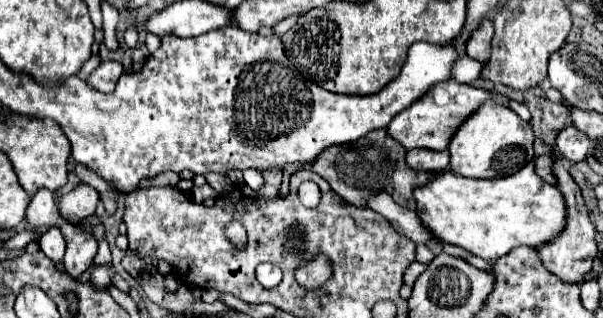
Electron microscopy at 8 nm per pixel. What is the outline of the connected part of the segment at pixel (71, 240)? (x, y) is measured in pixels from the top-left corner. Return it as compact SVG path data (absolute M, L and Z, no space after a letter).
M60 219L58 229L66 239L66 255L64 255L64 269L72 277L80 277L94 261L98 251L98 241L92 233L82 227L70 225L66 219Z

